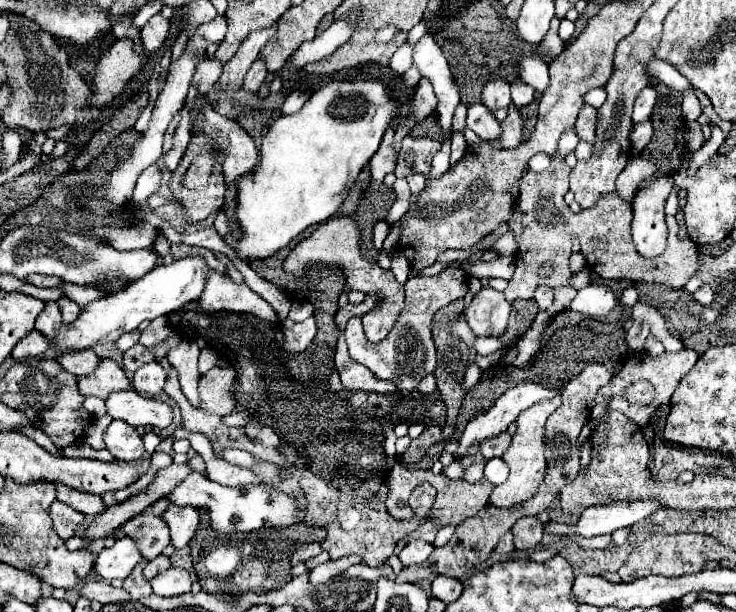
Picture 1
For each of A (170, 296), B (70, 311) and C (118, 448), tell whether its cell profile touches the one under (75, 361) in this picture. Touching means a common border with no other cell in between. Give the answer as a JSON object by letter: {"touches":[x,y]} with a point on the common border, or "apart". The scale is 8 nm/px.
{"A":{"touches":[77,351]},"B":"apart","C":"apart"}

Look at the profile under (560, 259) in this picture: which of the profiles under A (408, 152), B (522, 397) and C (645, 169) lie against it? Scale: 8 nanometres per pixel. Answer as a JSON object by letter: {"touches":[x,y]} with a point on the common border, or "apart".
{"A":"apart","B":"apart","C":{"touches":[622,198]}}

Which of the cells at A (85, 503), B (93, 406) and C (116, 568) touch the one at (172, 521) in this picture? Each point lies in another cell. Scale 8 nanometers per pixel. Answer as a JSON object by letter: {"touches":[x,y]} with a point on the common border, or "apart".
{"A":"apart","B":"apart","C":"apart"}

